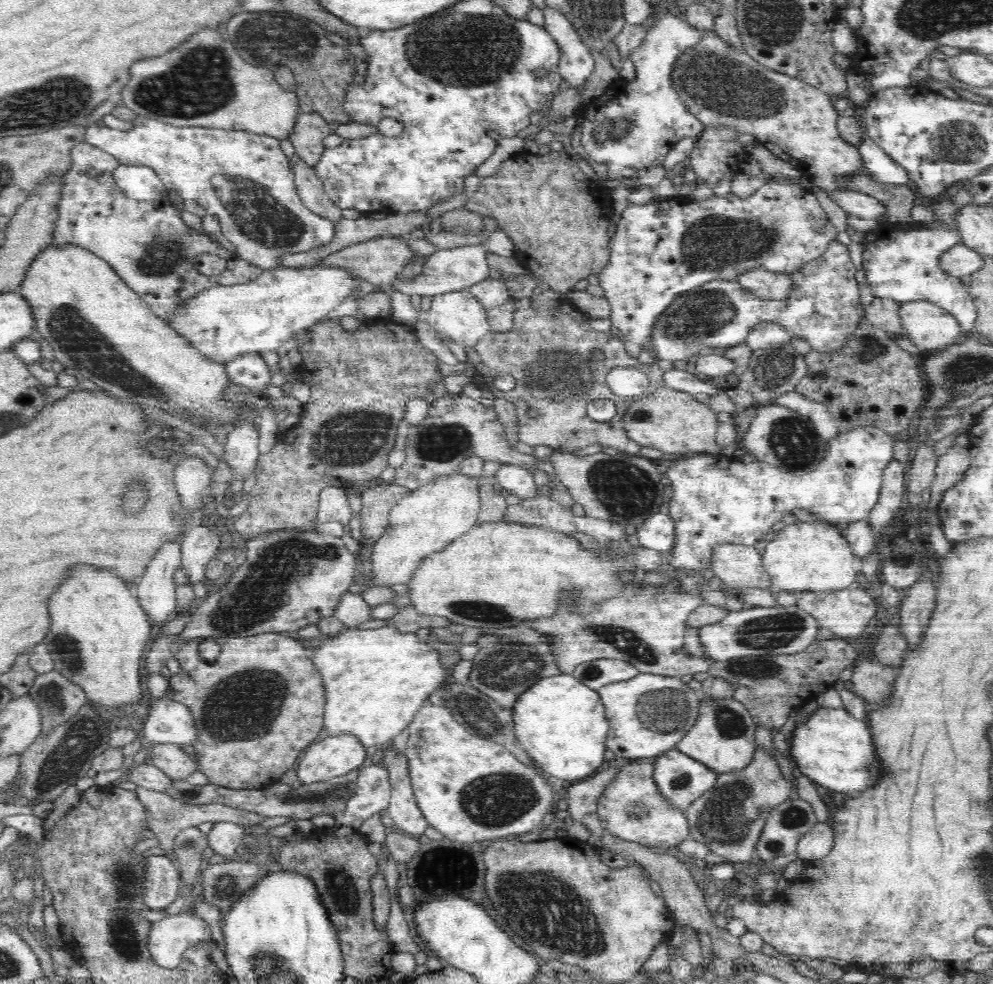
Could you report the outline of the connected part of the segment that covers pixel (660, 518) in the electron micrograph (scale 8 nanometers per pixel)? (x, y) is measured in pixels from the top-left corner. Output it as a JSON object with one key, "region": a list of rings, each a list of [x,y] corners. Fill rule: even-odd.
{"region":[[[664,510],[650,515],[636,528],[636,535],[643,547],[667,554],[674,546],[676,531],[674,519]]]}

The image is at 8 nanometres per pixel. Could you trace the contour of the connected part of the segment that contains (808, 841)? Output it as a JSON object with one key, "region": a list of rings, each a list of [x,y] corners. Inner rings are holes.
{"region":[[[817,823],[799,842],[798,858],[806,861],[818,860],[830,855],[835,846],[834,832],[830,824]]]}

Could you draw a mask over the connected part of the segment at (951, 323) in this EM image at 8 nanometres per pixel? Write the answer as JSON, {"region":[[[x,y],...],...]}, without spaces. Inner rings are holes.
{"region":[[[927,300],[901,303],[899,317],[904,336],[922,353],[953,345],[964,334],[954,315]]]}

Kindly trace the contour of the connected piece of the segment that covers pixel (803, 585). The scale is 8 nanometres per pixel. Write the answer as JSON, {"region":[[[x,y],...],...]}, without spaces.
{"region":[[[815,520],[815,523],[797,521],[796,524],[786,525],[776,533],[774,539],[767,542],[766,550],[762,555],[762,564],[766,573],[770,575],[773,589],[780,589],[782,593],[791,591],[795,594],[800,592],[834,592],[848,588],[856,580],[858,559],[849,547],[849,542],[834,524]]]}

